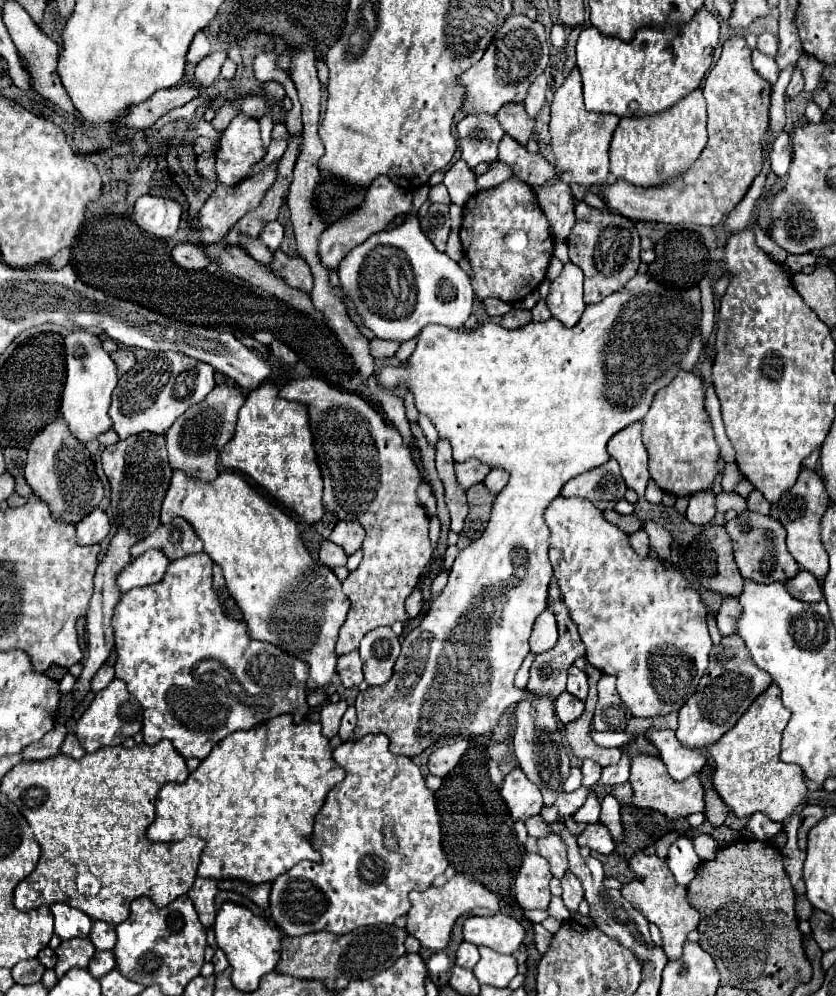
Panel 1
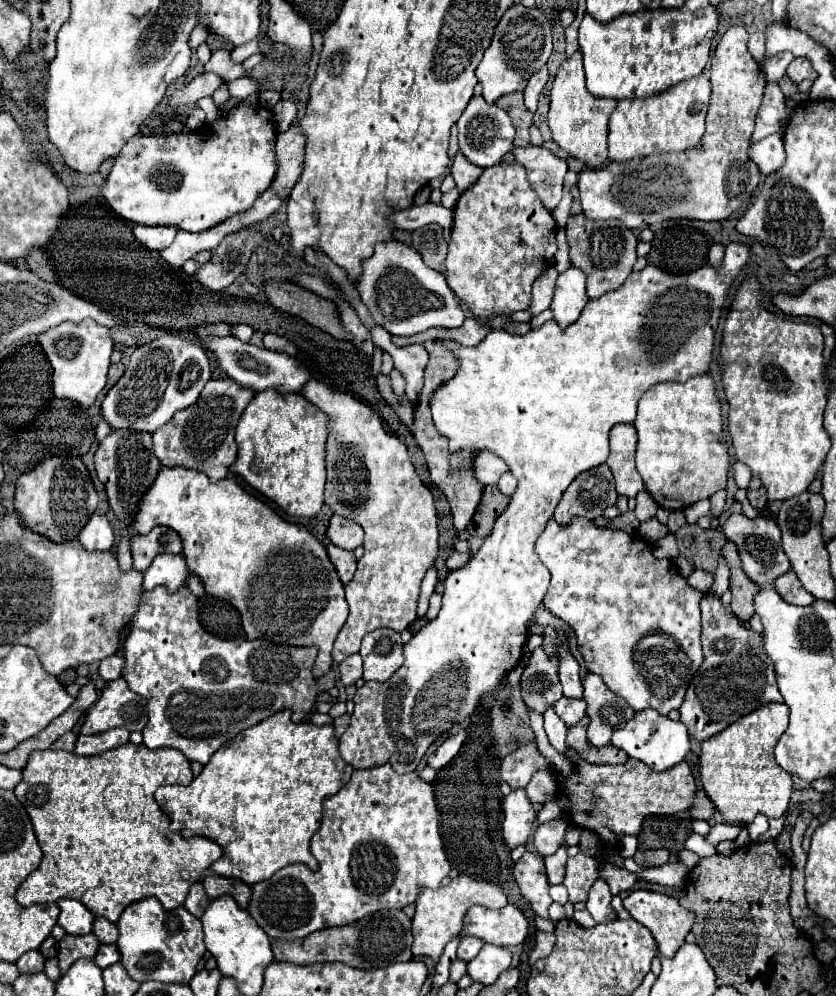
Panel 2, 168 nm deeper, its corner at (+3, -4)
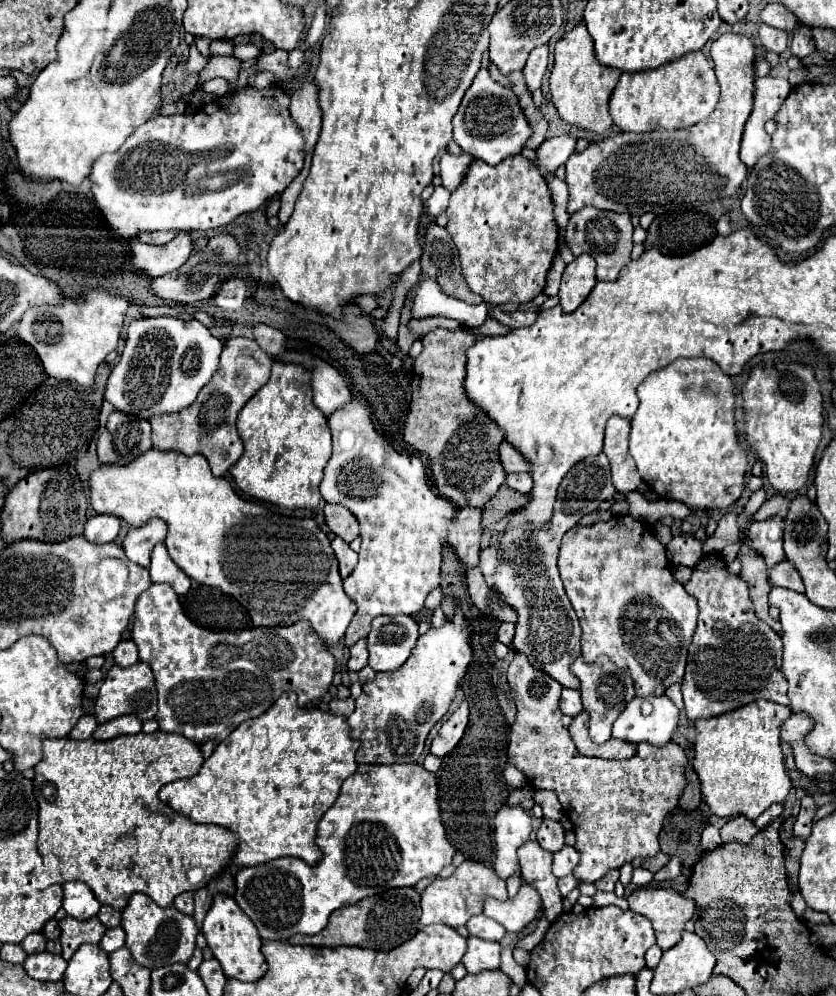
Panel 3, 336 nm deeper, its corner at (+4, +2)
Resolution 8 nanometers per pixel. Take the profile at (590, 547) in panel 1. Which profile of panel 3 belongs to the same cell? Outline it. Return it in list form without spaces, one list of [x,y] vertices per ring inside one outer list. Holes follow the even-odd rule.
[[[625,515],[609,521],[599,521],[589,527],[575,525],[565,533],[559,551],[559,571],[565,591],[581,621],[581,655],[587,663],[595,661],[601,653],[611,657],[619,667],[627,669],[635,681],[635,691],[641,697],[649,693],[665,693],[665,689],[683,679],[687,645],[697,623],[695,599],[671,575],[665,547],[651,535],[651,527]]]

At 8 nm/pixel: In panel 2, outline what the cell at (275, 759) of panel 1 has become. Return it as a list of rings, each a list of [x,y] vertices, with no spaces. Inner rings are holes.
[[[280,711],[220,747],[190,785],[158,787],[156,801],[164,815],[170,817],[170,833],[184,837],[200,835],[222,847],[224,853],[210,865],[210,873],[254,885],[298,861],[306,863],[312,871],[318,871],[318,863],[310,853],[310,839],[320,829],[322,799],[334,795],[344,783],[348,783],[350,775],[352,767],[340,757],[332,725],[316,727],[312,723],[292,723],[290,711]]]

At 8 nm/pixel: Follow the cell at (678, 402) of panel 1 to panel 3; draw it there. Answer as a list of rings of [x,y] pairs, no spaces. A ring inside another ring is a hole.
[[[679,359],[651,373],[637,389],[639,409],[631,419],[629,453],[633,455],[641,479],[661,497],[685,503],[691,511],[725,511],[745,489],[747,451],[739,445],[735,427],[735,383],[719,365],[707,359]]]

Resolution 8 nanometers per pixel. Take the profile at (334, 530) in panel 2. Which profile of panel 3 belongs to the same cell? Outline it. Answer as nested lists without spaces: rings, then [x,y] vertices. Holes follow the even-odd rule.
[[[327,503],[325,505],[325,523],[345,543],[351,543],[355,537],[359,537],[359,523],[357,523],[355,515],[343,505]]]

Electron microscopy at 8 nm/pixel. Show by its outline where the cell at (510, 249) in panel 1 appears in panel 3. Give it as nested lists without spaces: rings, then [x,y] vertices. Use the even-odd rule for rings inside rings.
[[[523,155],[509,157],[495,167],[483,161],[473,161],[461,185],[455,189],[455,193],[451,193],[447,215],[447,231],[457,245],[467,285],[473,293],[481,295],[485,303],[529,303],[543,291],[547,271],[557,251],[559,227],[553,217],[551,191],[539,169],[529,159],[525,159]]]

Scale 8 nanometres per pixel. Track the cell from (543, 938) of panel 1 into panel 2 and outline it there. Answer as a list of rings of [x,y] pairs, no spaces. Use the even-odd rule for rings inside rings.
[[[538,931],[538,933],[536,933],[536,947],[534,947],[534,951],[530,953],[530,963],[546,957],[546,955],[552,951],[554,941],[556,941],[556,937],[554,937],[552,933],[540,933],[540,931]]]

